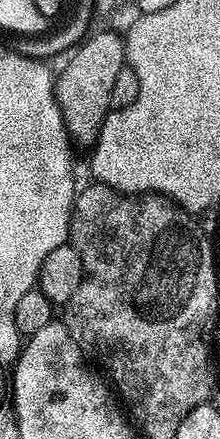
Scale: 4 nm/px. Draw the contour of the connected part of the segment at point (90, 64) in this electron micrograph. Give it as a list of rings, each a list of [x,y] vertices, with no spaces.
[[[92,32],[74,50],[75,58],[64,67],[63,74],[60,72],[57,77],[57,96],[67,131],[78,144],[80,141],[86,147],[94,146],[99,138],[103,121],[112,110],[113,83],[125,67],[124,38],[118,32],[106,32]]]

